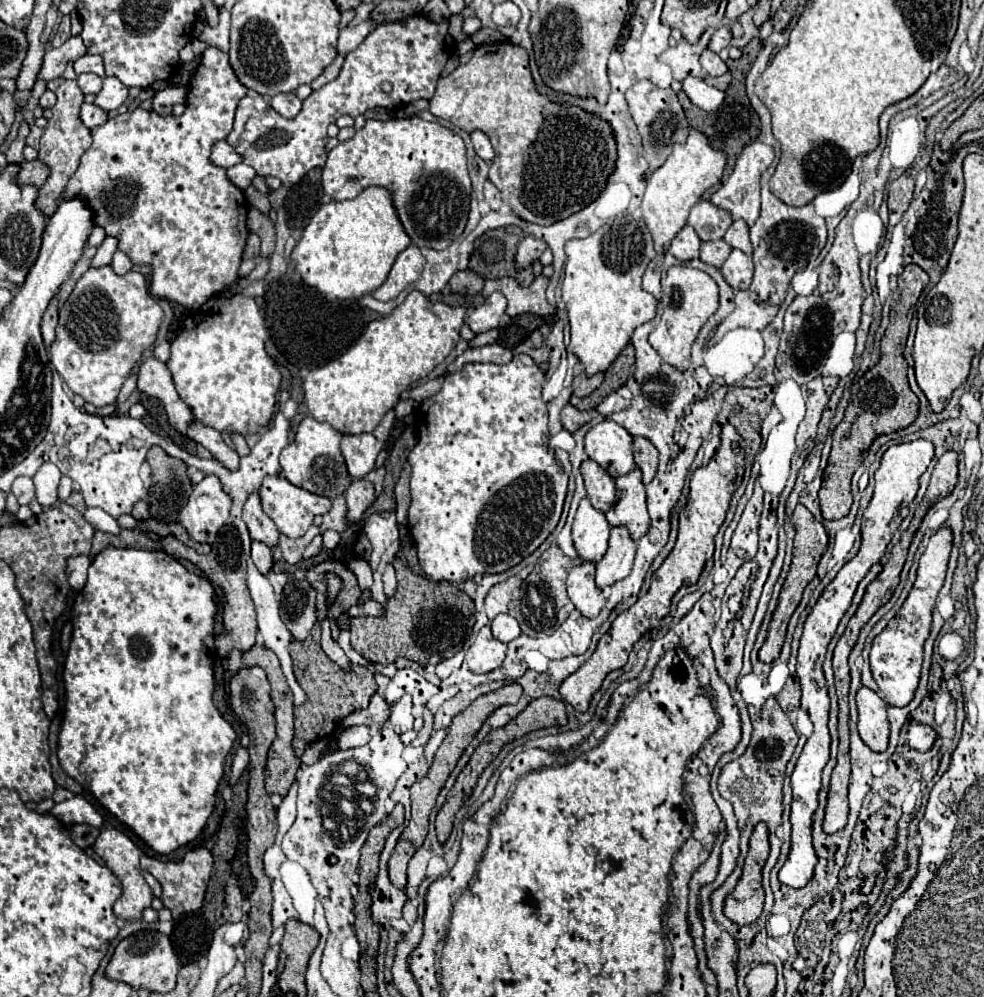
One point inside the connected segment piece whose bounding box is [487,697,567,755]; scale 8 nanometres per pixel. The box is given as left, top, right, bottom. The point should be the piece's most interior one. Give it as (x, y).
(544, 712)

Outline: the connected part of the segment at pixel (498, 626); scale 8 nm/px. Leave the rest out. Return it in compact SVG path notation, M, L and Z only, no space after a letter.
M507 613L497 615L493 619L491 631L493 631L493 637L499 639L499 641L503 641L503 643L509 643L509 641L513 641L515 637L521 635L521 627L519 627L517 619L511 617L511 615L507 615Z

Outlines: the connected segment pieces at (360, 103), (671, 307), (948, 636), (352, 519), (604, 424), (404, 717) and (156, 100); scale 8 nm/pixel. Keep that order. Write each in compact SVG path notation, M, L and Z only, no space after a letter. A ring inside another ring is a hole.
M411 15L403 21L383 23L345 57L343 69L335 81L313 91L303 101L303 107L295 119L283 119L263 95L249 91L239 101L235 125L227 137L227 143L231 143L243 155L245 163L251 165L257 175L279 177L283 185L291 187L311 169L325 167L329 141L327 127L341 115L357 117L375 107L399 109L417 99L431 99L435 93L435 83L451 51L453 39L449 35L447 21L435 23L425 15ZM383 81L393 83L391 93L381 91Z
M685 265L671 267L667 275L661 279L661 289L663 289L661 299L663 315L659 325L651 331L649 343L667 363L683 371L691 363L691 345L697 339L699 329L719 309L719 289L717 283L707 273Z
M945 633L939 641L939 651L963 651L963 639L957 633Z
M353 479L349 489L345 491L345 499L347 499L347 523L355 525L363 519L365 509L375 501L373 485L365 479Z
M605 419L587 431L585 453L607 469L611 477L619 477L635 469L633 437L611 419Z
M403 695L391 707L391 721L393 721L397 733L405 733L405 731L413 729L413 701L411 701L411 695Z
M167 87L163 91L157 91L153 97L153 111L159 115L169 115L171 107L177 103L185 103L185 87Z

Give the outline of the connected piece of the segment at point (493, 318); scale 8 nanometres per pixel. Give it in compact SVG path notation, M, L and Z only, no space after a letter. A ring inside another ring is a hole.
M493 293L485 299L483 305L473 309L467 323L473 329L473 333L485 333L489 329L499 327L499 321L501 321L501 315L505 313L505 309L507 309L505 295L503 293Z

